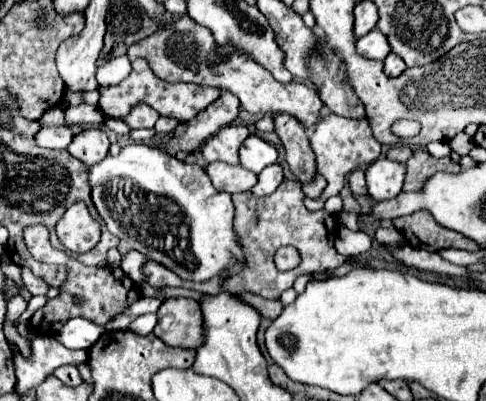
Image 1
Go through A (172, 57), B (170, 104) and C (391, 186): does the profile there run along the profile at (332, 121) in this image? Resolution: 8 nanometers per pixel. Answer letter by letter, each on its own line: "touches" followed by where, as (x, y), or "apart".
A: touches (317, 121)
B: apart
C: touches (372, 162)

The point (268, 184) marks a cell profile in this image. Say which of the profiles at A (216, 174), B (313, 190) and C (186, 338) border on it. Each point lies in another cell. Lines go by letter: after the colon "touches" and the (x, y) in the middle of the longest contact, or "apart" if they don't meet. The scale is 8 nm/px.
A: touches (255, 183)
B: apart
C: apart

